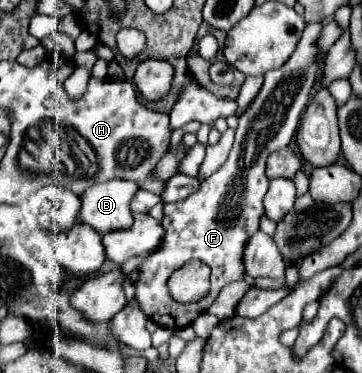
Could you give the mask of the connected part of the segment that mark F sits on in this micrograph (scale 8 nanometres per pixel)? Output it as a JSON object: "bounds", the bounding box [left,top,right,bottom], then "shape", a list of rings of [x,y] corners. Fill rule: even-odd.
{"bounds":[135,24,325,328],"shape":[[[307,24],[291,60],[283,68],[265,74],[265,82],[249,104],[249,108],[239,116],[239,126],[235,130],[235,144],[227,162],[209,178],[201,180],[201,188],[181,202],[165,204],[165,218],[161,220],[165,228],[165,238],[161,248],[149,256],[141,266],[137,266],[139,276],[135,280],[135,300],[143,314],[163,328],[185,328],[189,326],[201,310],[205,310],[225,286],[225,282],[243,278],[243,244],[255,228],[259,228],[259,216],[263,214],[263,196],[269,186],[265,176],[265,160],[269,152],[287,146],[297,132],[301,114],[311,100],[317,78],[323,74],[325,52],[317,46],[323,24]],[[189,260],[201,260],[211,268],[211,288],[209,294],[197,302],[175,302],[169,294],[167,280],[169,272],[175,272]]]}

